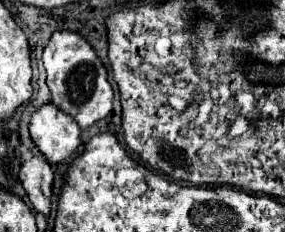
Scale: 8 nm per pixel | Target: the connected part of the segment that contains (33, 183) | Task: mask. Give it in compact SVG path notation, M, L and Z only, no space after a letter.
M34 154L30 160L26 160L20 168L20 182L32 202L32 206L42 212L44 216L50 214L50 196L52 196L52 166L44 158L44 154Z

